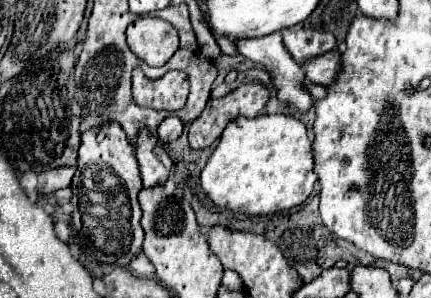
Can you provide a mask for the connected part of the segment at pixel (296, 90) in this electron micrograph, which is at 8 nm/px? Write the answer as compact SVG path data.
M280 32L270 34L270 36L262 36L262 38L252 38L252 40L238 40L236 46L238 46L238 50L240 50L240 54L242 54L244 58L254 60L254 62L262 64L262 66L268 70L268 74L270 74L270 78L272 78L272 84L274 84L274 88L276 88L276 92L278 92L278 100L280 100L282 104L286 104L290 110L294 110L294 112L298 112L298 114L308 114L308 110L312 108L312 96L310 96L310 92L306 90L304 70L302 70L300 64L296 64L296 62L290 58L288 50L284 48L284 42L282 42Z

